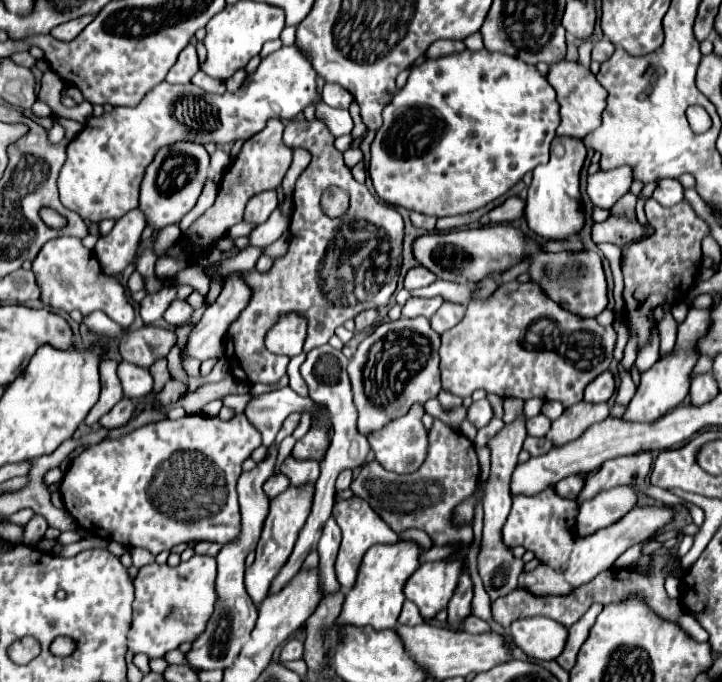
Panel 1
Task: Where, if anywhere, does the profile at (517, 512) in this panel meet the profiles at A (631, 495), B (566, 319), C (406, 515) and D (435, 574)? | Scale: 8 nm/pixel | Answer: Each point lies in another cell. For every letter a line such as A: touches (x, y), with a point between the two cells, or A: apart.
A: touches (576, 522)
B: apart
C: apart
D: apart

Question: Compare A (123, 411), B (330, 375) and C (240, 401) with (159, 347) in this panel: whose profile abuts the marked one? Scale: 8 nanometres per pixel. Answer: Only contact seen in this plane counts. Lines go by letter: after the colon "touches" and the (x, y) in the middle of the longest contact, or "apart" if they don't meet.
A: apart
B: apart
C: apart

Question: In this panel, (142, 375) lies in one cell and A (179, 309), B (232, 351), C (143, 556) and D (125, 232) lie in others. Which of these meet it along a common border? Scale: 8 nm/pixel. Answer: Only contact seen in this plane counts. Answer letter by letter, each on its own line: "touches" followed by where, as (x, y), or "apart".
A: apart
B: apart
C: apart
D: apart

